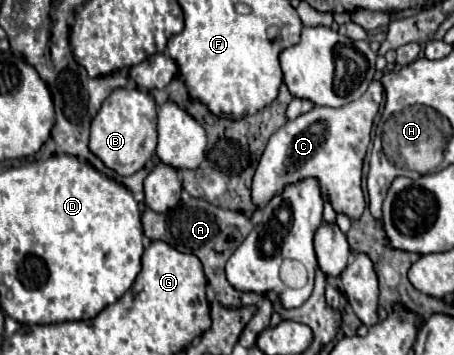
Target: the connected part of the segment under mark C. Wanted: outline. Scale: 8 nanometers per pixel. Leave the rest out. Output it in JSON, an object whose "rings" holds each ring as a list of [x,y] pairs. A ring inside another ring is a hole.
{"rings":[[[373,81],[365,95],[341,109],[313,107],[309,113],[287,121],[275,131],[259,159],[253,175],[251,199],[257,209],[269,205],[269,201],[283,193],[285,187],[295,185],[303,179],[317,179],[323,201],[331,203],[335,213],[343,213],[349,219],[359,219],[365,211],[365,197],[361,189],[363,159],[371,139],[373,119],[383,101],[383,85]]]}

